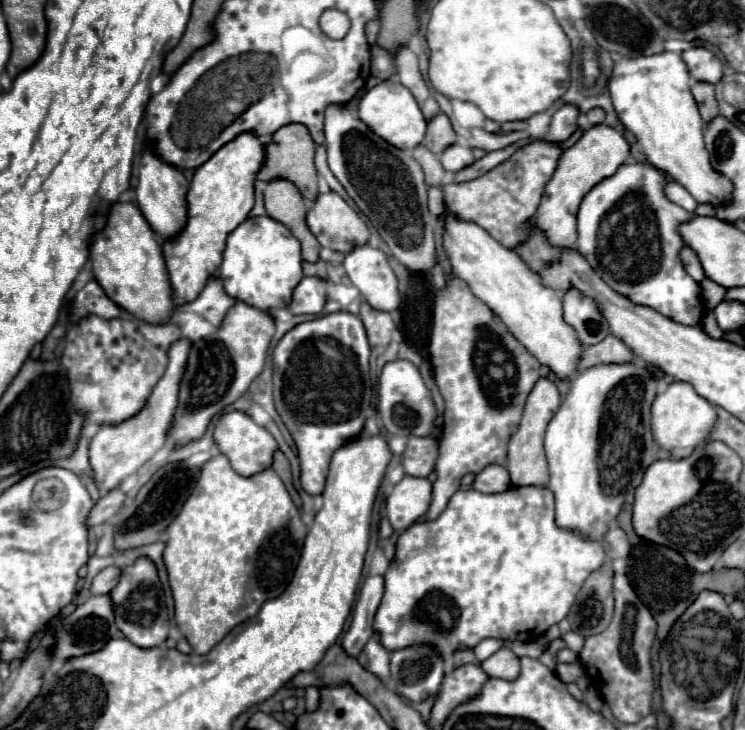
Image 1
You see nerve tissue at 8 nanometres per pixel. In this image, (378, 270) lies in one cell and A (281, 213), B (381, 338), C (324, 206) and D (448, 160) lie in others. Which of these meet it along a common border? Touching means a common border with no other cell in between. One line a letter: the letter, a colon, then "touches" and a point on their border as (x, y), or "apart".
A: apart
B: touches (372, 307)
C: touches (355, 247)
D: apart

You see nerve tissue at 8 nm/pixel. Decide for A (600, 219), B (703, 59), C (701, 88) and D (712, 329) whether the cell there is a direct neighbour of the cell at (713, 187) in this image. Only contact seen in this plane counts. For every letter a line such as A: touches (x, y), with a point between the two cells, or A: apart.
A: touches (658, 169)
B: touches (687, 68)
C: touches (696, 102)
D: apart

